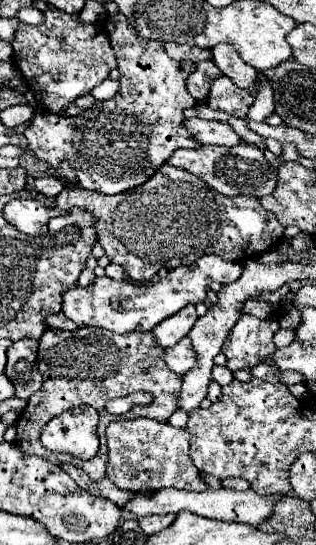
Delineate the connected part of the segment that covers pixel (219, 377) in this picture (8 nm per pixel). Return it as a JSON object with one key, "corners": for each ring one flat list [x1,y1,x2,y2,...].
{"corners":[[216,365,216,367,212,369,212,379,214,379,218,385,224,387,224,385,228,385,234,377,232,377,232,371,230,371,228,367,218,367,218,365]]}

